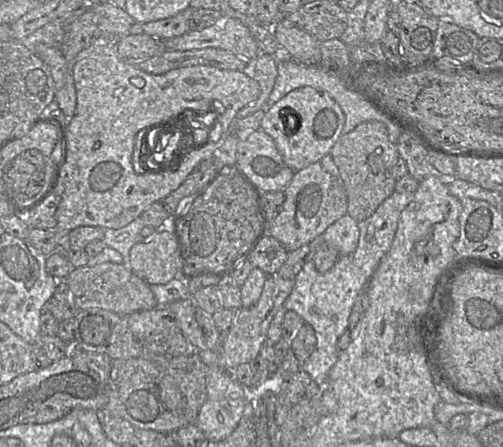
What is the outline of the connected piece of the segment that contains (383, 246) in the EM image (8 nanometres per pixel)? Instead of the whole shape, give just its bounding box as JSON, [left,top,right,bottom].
[283,191,414,387]

